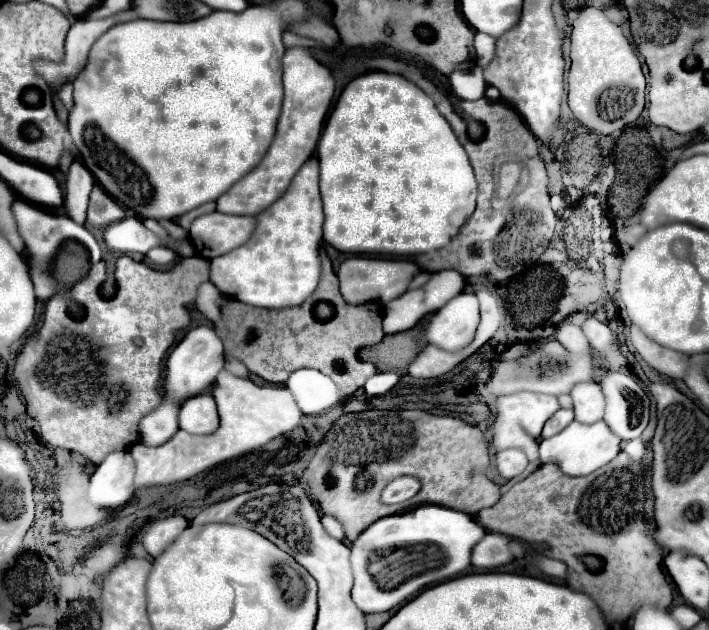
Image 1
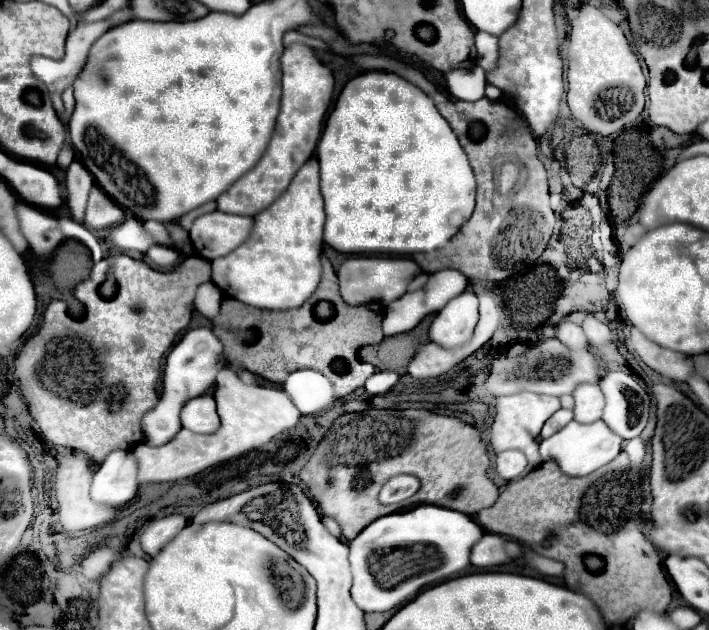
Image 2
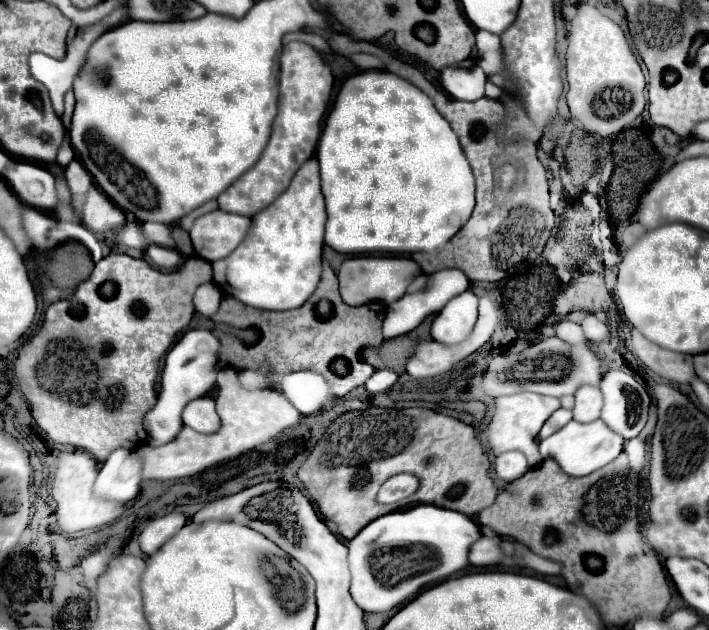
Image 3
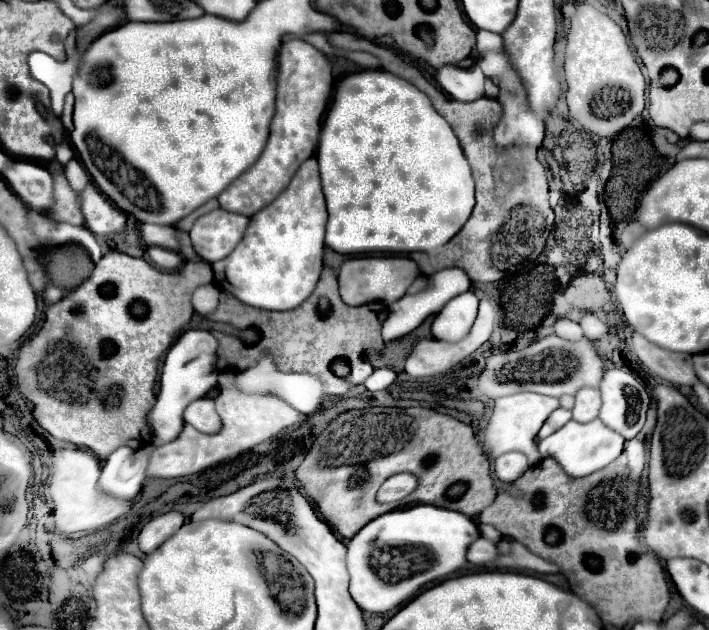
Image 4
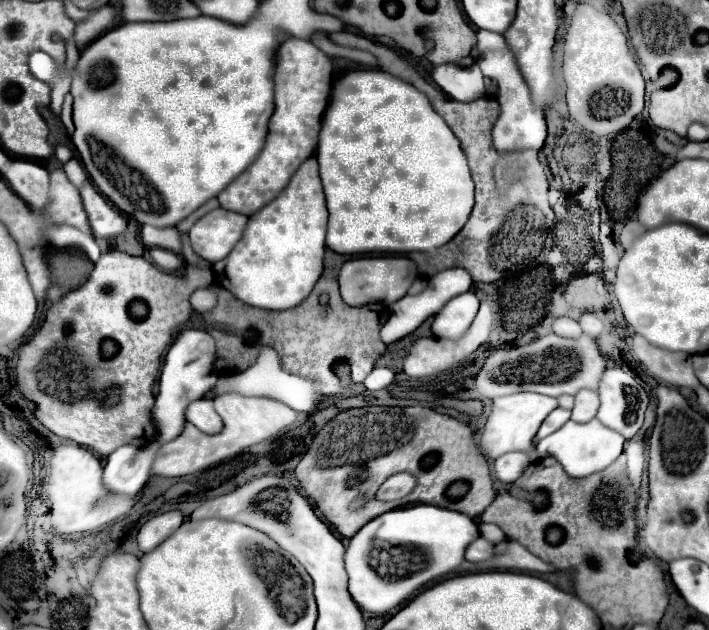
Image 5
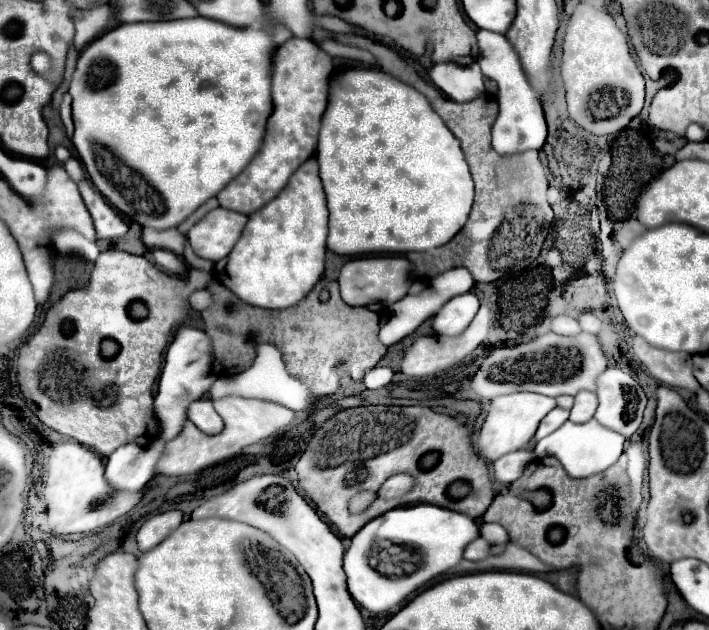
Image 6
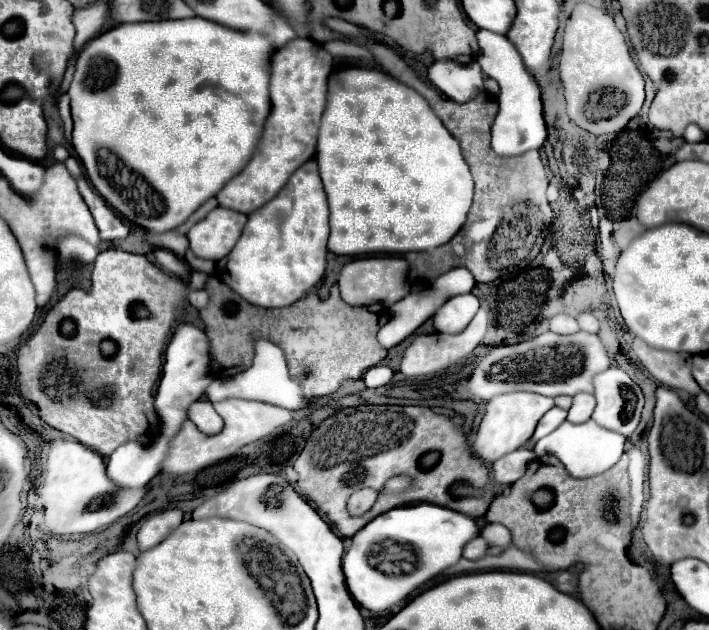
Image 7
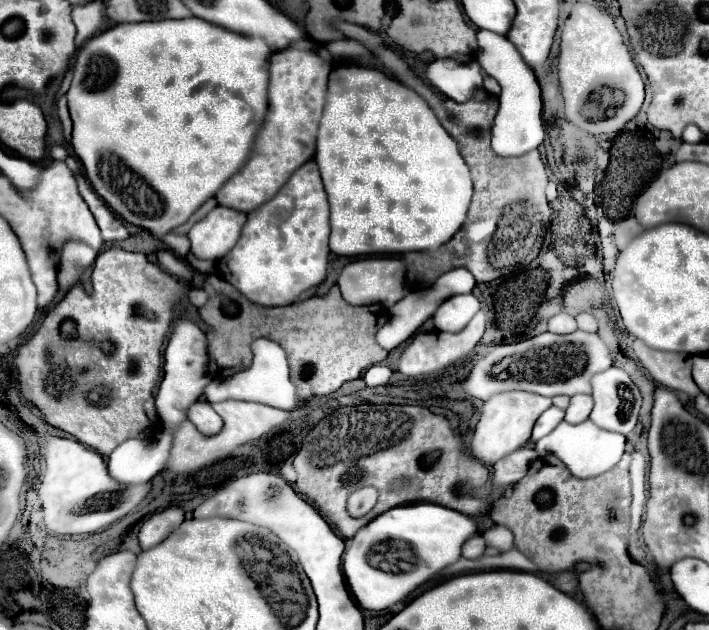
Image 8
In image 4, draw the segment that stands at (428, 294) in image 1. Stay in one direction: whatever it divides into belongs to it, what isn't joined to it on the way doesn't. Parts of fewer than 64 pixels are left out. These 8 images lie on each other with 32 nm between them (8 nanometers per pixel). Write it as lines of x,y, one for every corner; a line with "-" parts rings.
446,280
446,286
430,286
426,294
406,294
388,308
388,318
382,326
384,342
392,342
416,330
428,316
440,312
444,304
470,290
470,280

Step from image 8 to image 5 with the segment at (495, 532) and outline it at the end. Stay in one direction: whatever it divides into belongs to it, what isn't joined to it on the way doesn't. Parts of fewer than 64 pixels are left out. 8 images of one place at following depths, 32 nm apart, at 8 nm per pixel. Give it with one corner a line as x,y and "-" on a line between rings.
480,524
480,534
482,534
486,540
490,540
492,544
498,544
498,542
506,540
504,532
502,532
496,524

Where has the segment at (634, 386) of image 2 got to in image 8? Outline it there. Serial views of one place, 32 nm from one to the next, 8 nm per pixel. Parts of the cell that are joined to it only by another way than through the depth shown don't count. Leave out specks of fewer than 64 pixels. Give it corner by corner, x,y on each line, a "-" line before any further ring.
612,366
600,374
596,374
592,378
592,396
594,396
594,410
590,414
590,420
604,428
604,430
612,430
612,432
620,432
620,434
630,434
636,428
638,422
638,414
640,414
640,406
642,406
642,394
638,390
638,386
630,380
630,376

